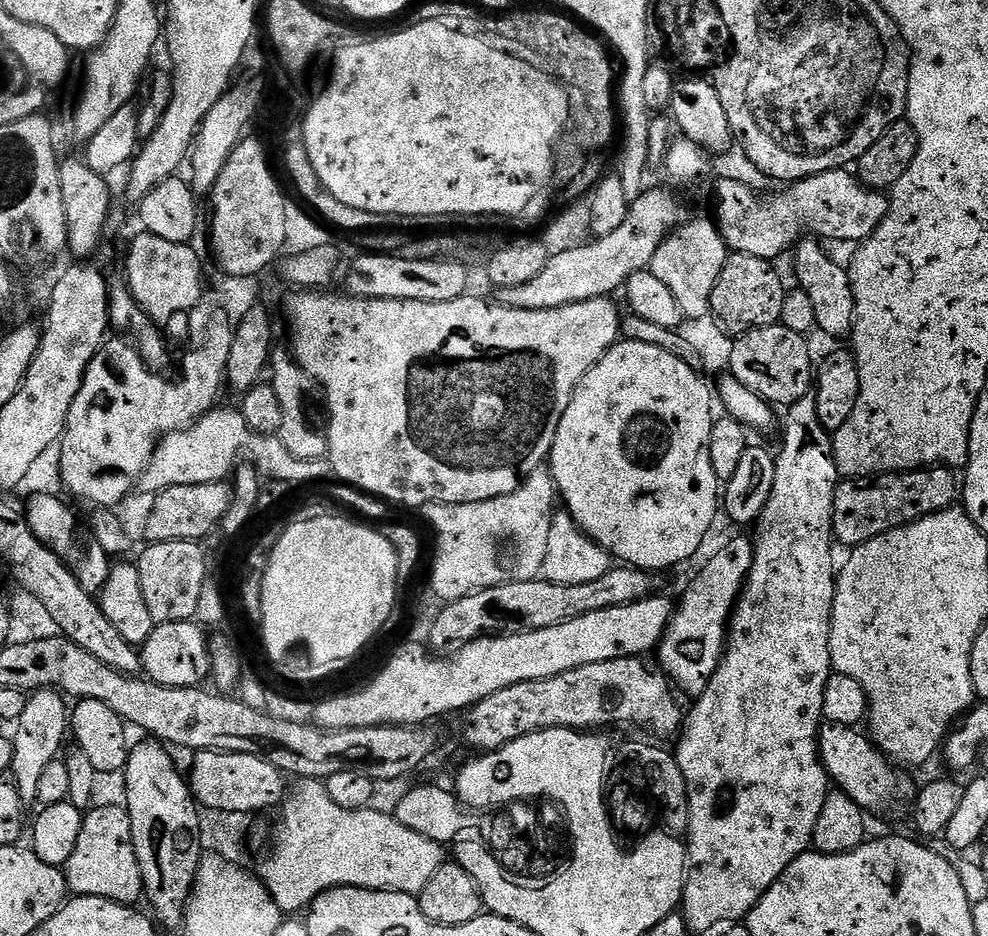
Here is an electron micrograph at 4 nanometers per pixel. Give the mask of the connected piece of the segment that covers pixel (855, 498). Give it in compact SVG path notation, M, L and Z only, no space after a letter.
M937 466L915 468L913 472L881 472L878 476L848 478L837 484L832 511L832 535L837 545L845 544L845 549L857 548L860 544L878 538L883 532L912 524L935 512L953 507L958 500L958 476L953 469Z

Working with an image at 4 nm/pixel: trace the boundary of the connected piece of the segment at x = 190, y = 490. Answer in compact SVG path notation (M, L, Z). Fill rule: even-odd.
M221 482L218 484L199 484L198 486L174 486L173 488L168 488L166 491L159 493L155 497L156 500L152 504L152 509L148 512L148 517L144 520L144 536L145 541L148 544L161 544L162 542L178 542L179 540L194 540L197 542L203 541L203 536L208 536L212 531L219 529L221 525L224 523L224 515L230 510L230 506L232 505L232 489L229 487L227 483Z

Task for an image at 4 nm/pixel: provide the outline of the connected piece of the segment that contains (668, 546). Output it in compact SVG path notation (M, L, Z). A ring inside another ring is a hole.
M621 339L615 346L609 348L608 353L598 361L597 364L589 370L582 378L582 382L576 388L574 398L570 398L570 406L566 406L566 414L562 414L562 422L558 422L558 430L554 434L554 442L552 443L552 455L550 457L550 469L552 477L555 480L555 487L558 489L559 495L564 496L563 507L576 520L576 525L590 537L591 540L596 541L600 547L607 550L609 556L615 558L617 561L623 562L625 565L633 568L641 569L645 572L659 574L663 568L672 568L675 564L684 564L700 547L704 544L704 539L708 536L708 531L712 528L712 523L716 520L716 511L719 513L722 508L722 481L714 474L714 466L710 466L710 430L712 429L712 422L714 413L712 413L712 400L714 404L714 392L707 388L706 385L700 381L701 373L697 369L686 366L686 362L682 362L678 358L674 358L674 354L666 354L666 350L658 350L658 346L646 346L646 342L630 342L626 339Z

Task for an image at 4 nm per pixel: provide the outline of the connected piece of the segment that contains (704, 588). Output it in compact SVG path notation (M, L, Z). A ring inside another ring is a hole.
M736 536L729 544L724 544L704 565L700 568L700 573L688 584L688 589L684 592L680 604L673 611L672 620L668 623L663 638L658 645L660 652L659 667L665 676L681 693L685 692L689 698L701 696L710 686L710 678L714 678L717 666L724 658L724 650L728 639L728 626L732 618L732 609L736 607L737 600L740 599L740 591L744 588L744 582L750 574L752 565L752 545L753 541L744 536Z

